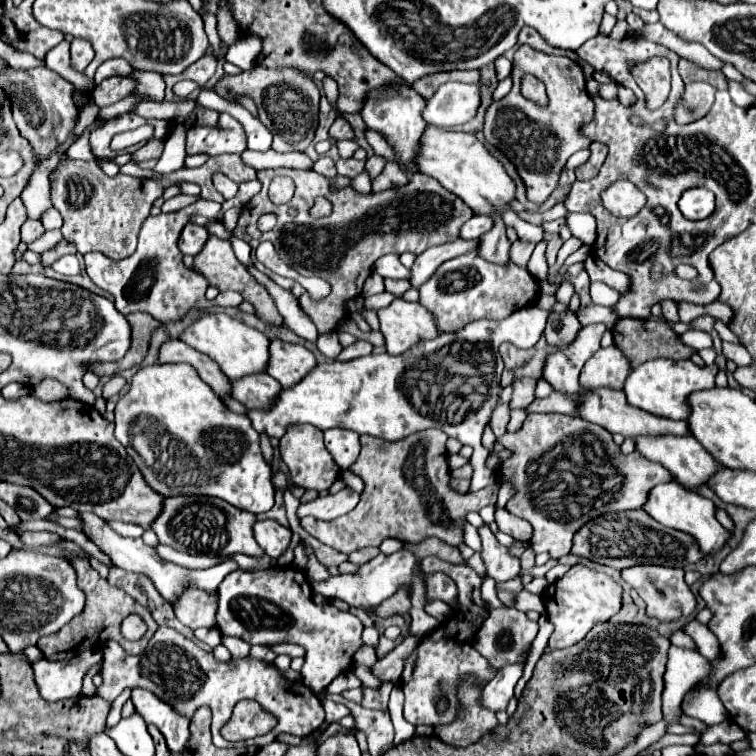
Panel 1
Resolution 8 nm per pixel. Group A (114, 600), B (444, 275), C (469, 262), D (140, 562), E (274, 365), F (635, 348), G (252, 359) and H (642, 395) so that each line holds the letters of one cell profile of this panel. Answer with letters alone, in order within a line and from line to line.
A
B C
D
E
F
G
H

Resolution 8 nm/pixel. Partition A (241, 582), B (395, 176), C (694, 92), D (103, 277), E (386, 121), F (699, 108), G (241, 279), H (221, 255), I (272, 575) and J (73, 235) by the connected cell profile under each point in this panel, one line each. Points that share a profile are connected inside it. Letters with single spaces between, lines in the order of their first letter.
A I
B
C F
D
E
G H
J

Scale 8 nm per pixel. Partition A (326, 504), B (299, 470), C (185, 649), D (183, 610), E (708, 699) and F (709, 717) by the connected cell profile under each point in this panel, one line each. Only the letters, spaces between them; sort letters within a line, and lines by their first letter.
A
B
C
D
E F

